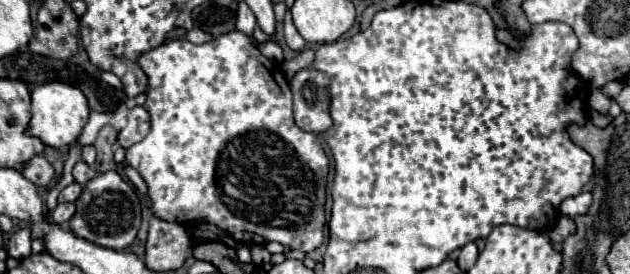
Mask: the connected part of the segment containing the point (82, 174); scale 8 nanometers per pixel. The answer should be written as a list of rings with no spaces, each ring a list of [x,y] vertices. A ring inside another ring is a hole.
[[[79,161],[79,163],[73,167],[73,177],[75,177],[75,181],[81,183],[81,185],[89,183],[95,175],[97,175],[97,171],[95,171],[93,167],[89,167],[85,161]]]

